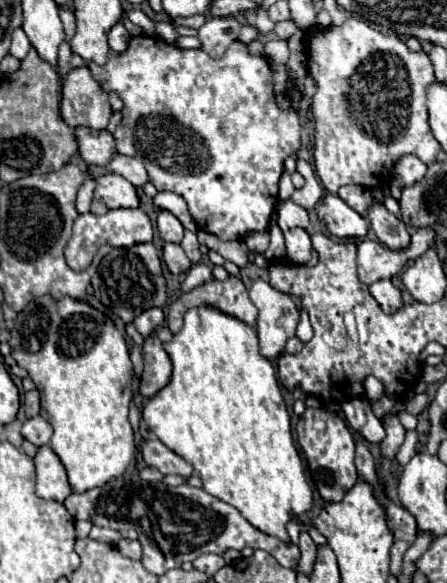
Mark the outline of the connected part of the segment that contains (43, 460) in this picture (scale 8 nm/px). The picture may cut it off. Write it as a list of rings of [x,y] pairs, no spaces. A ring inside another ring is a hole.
[[[39,446],[35,454],[35,468],[37,468],[37,496],[45,500],[51,498],[63,502],[71,494],[65,468],[49,446]]]

